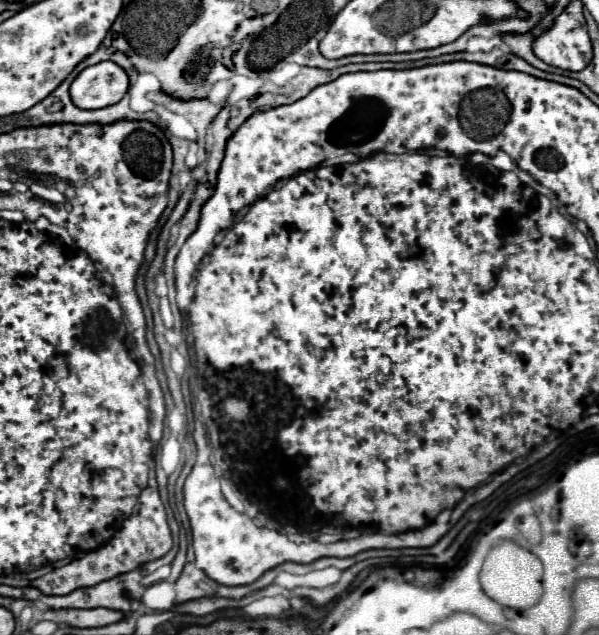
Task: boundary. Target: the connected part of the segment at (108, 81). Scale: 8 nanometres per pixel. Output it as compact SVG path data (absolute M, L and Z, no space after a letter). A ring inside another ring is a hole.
M99 62L85 68L71 84L71 100L83 110L117 104L129 88L129 78L115 62Z

